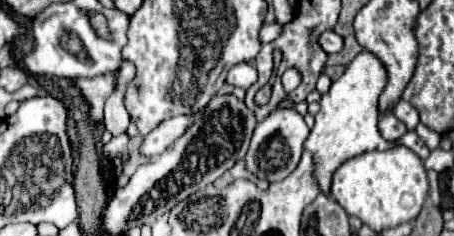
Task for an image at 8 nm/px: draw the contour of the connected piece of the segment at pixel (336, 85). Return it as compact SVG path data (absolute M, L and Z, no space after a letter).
M364 50L346 66L342 78L332 82L328 94L322 96L320 112L316 114L314 128L310 130L304 142L304 150L312 154L312 162L314 162L312 176L318 180L318 188L322 194L330 196L332 174L342 162L368 150L376 150L376 148L386 150L399 146L396 142L384 140L378 134L378 96L384 90L386 82L388 76L384 64L372 52Z

